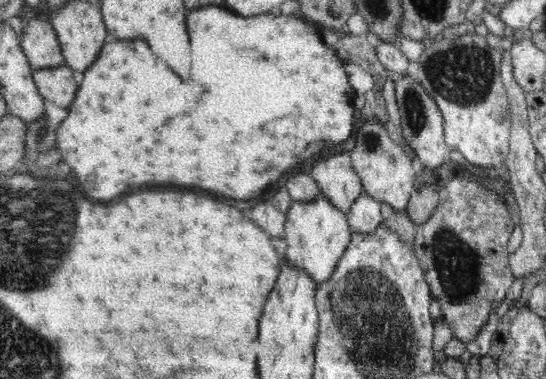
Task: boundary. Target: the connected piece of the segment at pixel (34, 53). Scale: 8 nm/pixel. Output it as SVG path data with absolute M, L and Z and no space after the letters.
M32 17L23 27L21 45L34 70L65 65L57 34L50 20Z

